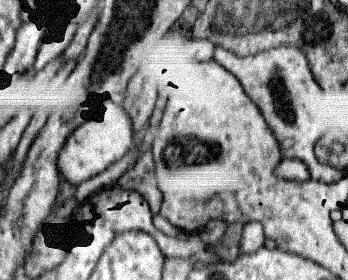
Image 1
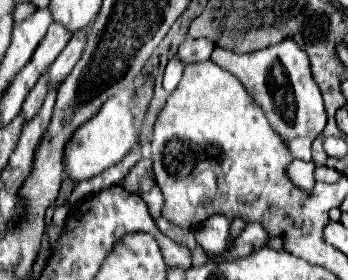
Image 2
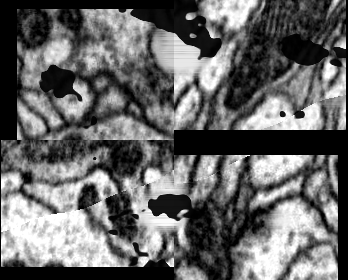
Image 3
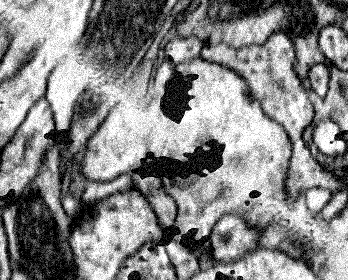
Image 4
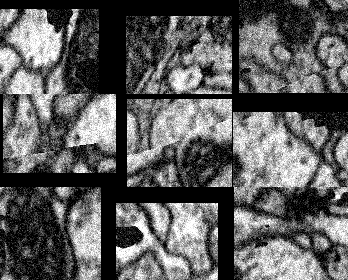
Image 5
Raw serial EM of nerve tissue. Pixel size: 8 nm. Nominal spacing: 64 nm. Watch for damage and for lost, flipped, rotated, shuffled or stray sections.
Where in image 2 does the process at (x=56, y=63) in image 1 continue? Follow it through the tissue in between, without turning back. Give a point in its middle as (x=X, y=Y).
(x=34, y=101)

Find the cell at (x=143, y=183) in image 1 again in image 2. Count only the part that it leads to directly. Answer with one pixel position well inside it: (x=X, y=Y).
(x=140, y=180)

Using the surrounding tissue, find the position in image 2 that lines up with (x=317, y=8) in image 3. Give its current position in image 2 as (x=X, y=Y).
(x=160, y=15)

